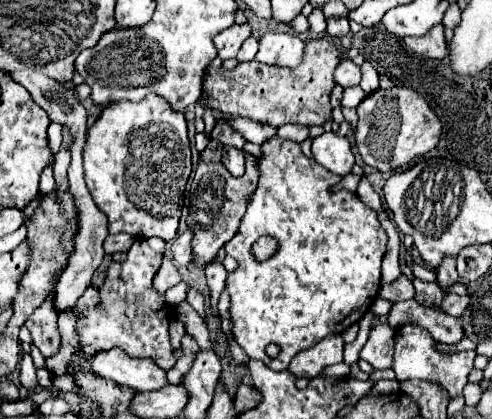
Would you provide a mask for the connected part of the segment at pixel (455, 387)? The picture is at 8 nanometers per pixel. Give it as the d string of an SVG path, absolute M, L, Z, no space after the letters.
M407 324L403 328L397 328L393 372L395 372L399 382L413 380L413 378L441 382L441 386L449 392L449 396L455 398L455 396L461 396L463 388L469 384L467 376L473 370L473 358L475 358L475 352L457 352L457 354L441 354L441 352L437 352L435 350L435 340L421 326Z

